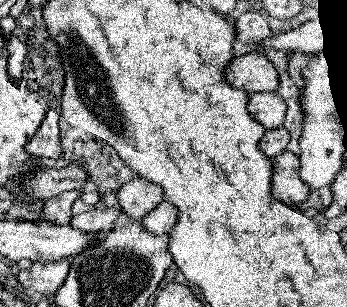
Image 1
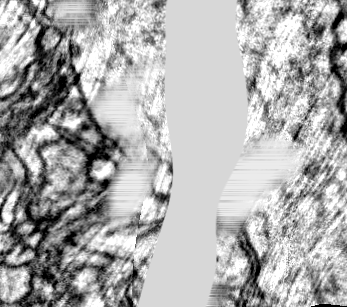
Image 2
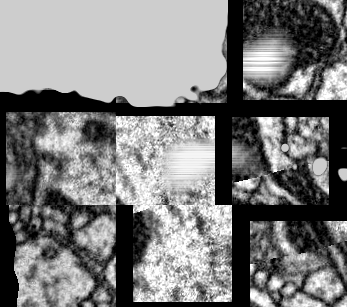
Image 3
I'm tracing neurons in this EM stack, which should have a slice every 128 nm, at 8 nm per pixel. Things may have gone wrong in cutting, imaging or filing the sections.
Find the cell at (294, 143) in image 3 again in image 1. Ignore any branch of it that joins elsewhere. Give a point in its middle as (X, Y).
(46, 143)

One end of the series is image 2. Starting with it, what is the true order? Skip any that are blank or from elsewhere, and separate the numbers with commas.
2, 1, 3

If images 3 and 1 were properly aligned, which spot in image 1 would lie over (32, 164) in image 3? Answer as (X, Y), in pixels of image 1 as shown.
(73, 51)

